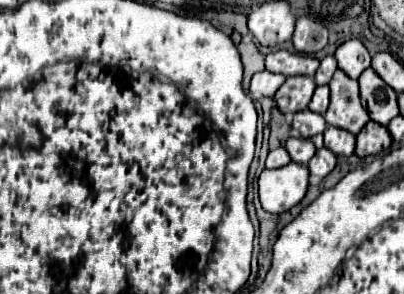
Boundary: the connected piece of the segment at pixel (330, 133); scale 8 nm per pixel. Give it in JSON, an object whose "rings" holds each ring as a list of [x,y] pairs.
{"rings":[[[327,127],[325,129],[325,147],[329,151],[333,151],[335,155],[353,155],[355,151],[355,135],[349,133],[349,131],[343,131],[343,129],[337,129],[337,127]]]}

